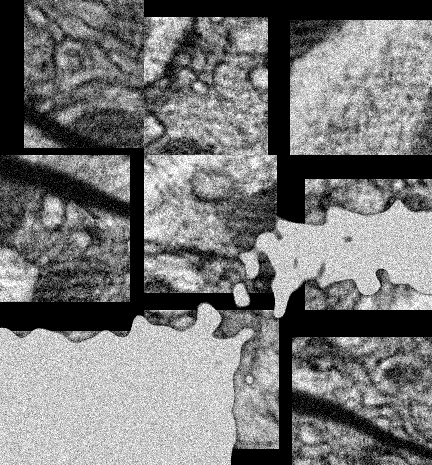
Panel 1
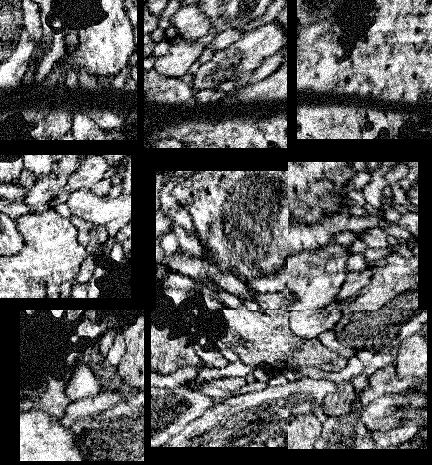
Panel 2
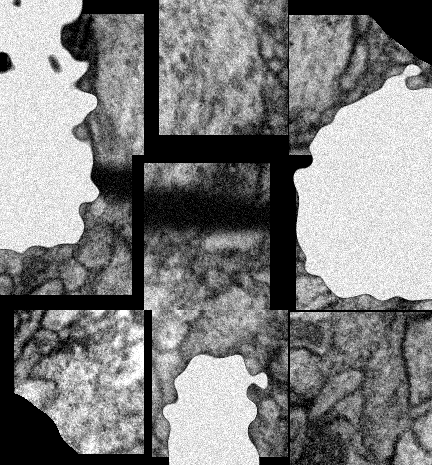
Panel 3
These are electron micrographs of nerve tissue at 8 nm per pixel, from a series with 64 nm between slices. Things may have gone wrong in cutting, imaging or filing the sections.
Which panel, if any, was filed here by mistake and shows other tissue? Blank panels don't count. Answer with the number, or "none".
none

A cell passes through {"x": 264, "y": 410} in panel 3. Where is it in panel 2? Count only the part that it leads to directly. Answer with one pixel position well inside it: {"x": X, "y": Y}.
{"x": 80, "y": 384}

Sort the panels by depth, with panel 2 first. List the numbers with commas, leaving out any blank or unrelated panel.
2, 1, 3

